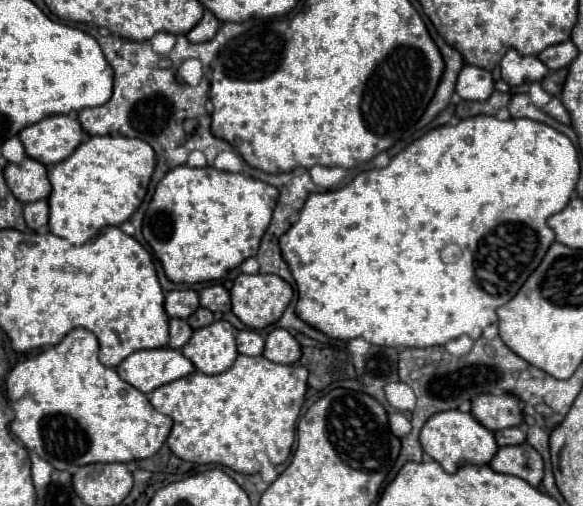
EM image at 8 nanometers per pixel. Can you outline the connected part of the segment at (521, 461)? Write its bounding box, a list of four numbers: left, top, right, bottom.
[490,443,544,487]

